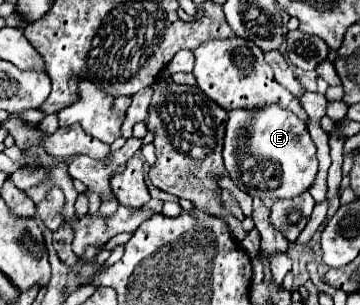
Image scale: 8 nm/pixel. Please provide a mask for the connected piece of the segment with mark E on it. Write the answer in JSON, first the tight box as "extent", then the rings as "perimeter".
{"extent":[224,106,318,200],"perimeter":[[[268,106],[264,110],[232,110],[228,116],[224,166],[242,192],[260,200],[278,200],[300,196],[312,186],[318,174],[316,146],[296,114]]]}

